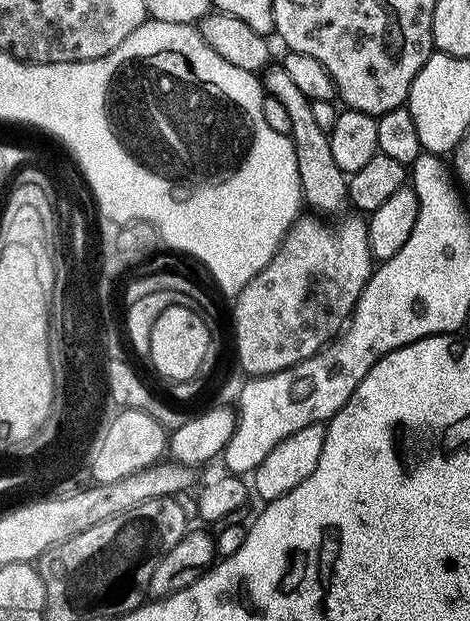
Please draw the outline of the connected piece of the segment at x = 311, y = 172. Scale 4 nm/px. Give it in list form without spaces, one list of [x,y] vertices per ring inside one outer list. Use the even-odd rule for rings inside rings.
[[[270,64],[263,71],[263,90],[268,97],[279,100],[283,108],[287,108],[287,116],[291,116],[291,132],[289,139],[295,148],[295,164],[299,167],[299,184],[301,185],[301,196],[306,207],[310,211],[321,216],[333,214],[337,216],[346,209],[349,196],[347,176],[335,164],[335,159],[331,156],[331,144],[329,135],[315,120],[311,112],[313,103],[303,92],[299,92],[299,87],[291,80],[287,73],[287,68],[283,64]],[[318,210],[318,211],[317,211]],[[341,210],[341,211],[340,211]]]

